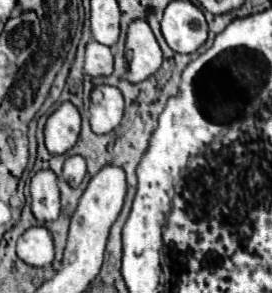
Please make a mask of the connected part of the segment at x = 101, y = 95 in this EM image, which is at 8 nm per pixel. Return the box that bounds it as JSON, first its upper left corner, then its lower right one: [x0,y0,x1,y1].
[89,85,123,133]

